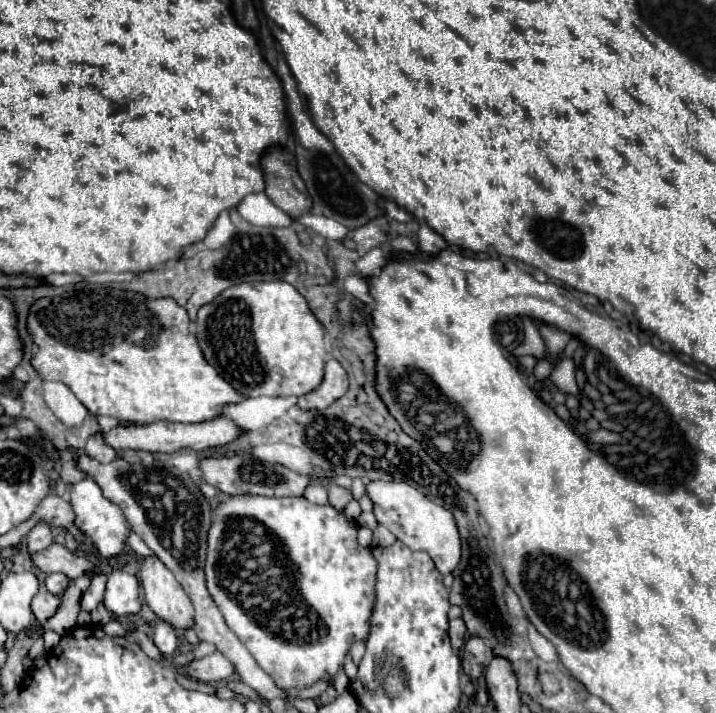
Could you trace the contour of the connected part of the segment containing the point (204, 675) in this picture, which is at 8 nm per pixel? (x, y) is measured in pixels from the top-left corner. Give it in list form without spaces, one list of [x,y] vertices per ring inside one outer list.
[[[213,652],[187,666],[187,676],[209,684],[231,680],[233,674],[235,674],[235,666],[221,652]]]

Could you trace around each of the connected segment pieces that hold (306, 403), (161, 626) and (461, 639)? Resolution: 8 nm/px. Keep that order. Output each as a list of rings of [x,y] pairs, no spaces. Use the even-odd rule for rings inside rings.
[[[329,360],[325,364],[325,376],[323,382],[309,394],[299,396],[297,404],[301,410],[325,410],[327,406],[331,406],[337,398],[341,398],[347,392],[349,380],[347,380],[347,372],[345,368],[337,362],[337,360]]]
[[[159,620],[155,624],[155,630],[153,630],[153,642],[161,650],[161,654],[169,658],[177,650],[177,632],[173,630],[173,626]]]
[[[461,618],[449,622],[449,638],[451,638],[451,644],[453,644],[455,650],[459,650],[459,648],[465,644],[467,626],[465,626],[465,622],[463,622]]]

